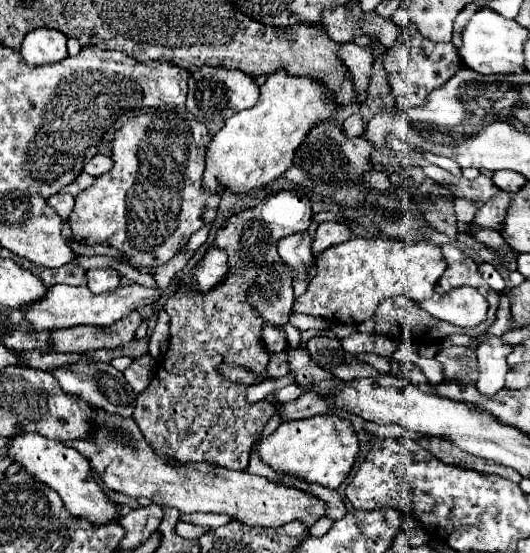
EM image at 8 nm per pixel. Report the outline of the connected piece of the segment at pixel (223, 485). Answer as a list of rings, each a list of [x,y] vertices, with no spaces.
[[[97,411],[95,439],[67,441],[65,445],[73,445],[73,449],[83,453],[109,489],[129,497],[147,497],[161,507],[175,507],[181,513],[225,513],[245,525],[259,527],[285,525],[295,519],[311,527],[315,519],[323,517],[323,505],[319,505],[319,501],[311,501],[307,493],[299,493],[299,489],[285,487],[283,483],[273,485],[265,477],[247,471],[229,471],[207,463],[179,463],[157,455],[143,439],[133,417],[123,419],[119,415]]]

